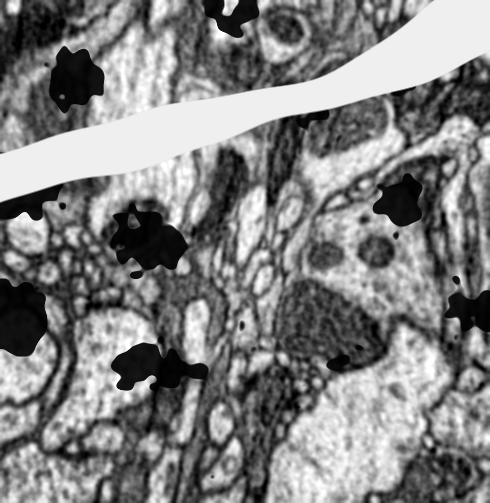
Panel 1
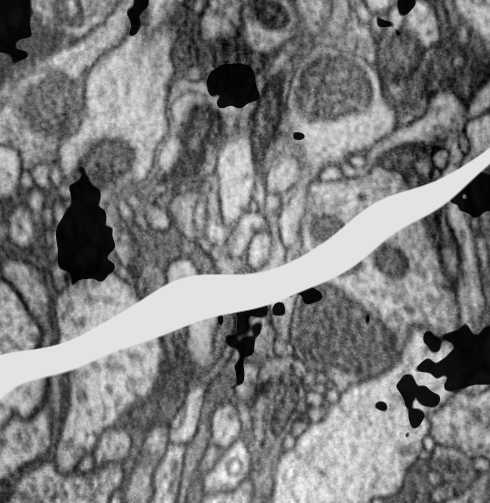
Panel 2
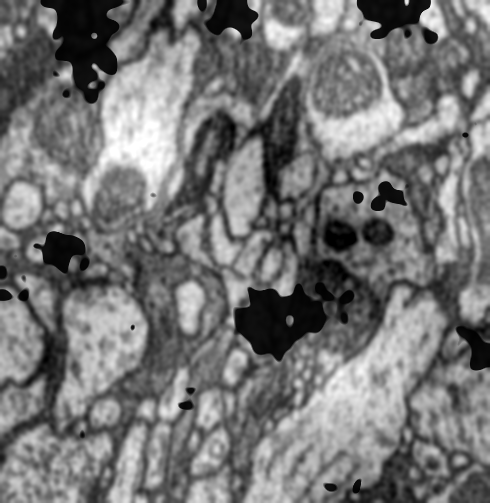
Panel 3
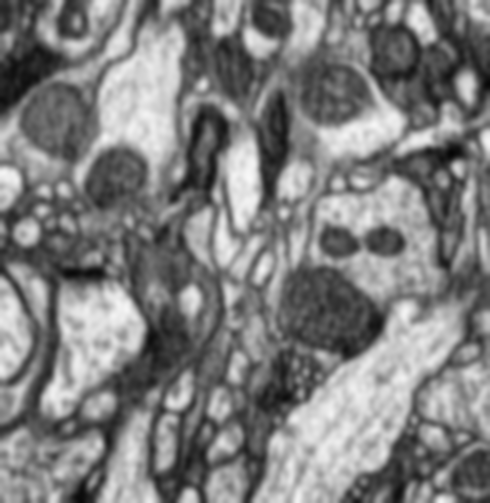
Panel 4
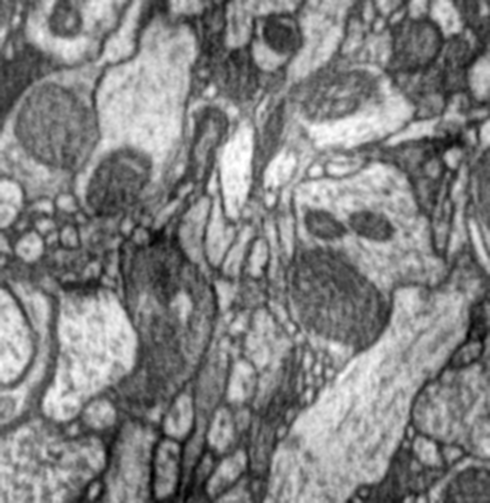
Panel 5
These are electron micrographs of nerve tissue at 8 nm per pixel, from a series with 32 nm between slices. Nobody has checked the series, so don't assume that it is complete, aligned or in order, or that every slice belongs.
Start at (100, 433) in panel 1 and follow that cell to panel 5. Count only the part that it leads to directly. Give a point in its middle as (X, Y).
(102, 412)

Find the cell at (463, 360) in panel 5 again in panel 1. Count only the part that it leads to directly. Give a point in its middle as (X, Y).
(470, 378)

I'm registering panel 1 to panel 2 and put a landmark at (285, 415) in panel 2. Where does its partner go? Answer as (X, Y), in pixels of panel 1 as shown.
(274, 404)

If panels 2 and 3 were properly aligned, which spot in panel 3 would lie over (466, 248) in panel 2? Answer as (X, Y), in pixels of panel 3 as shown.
(449, 222)

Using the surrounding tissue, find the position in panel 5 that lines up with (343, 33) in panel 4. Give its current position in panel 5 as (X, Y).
(361, 38)

